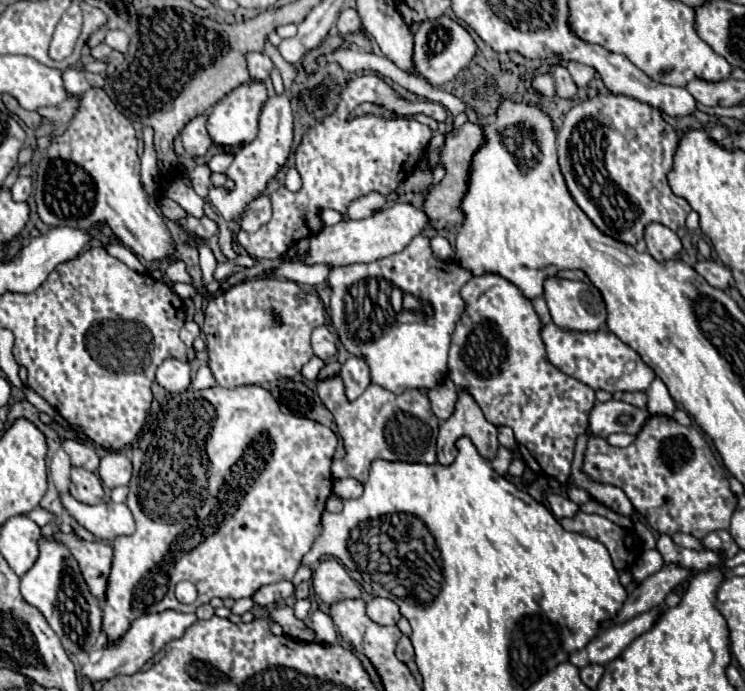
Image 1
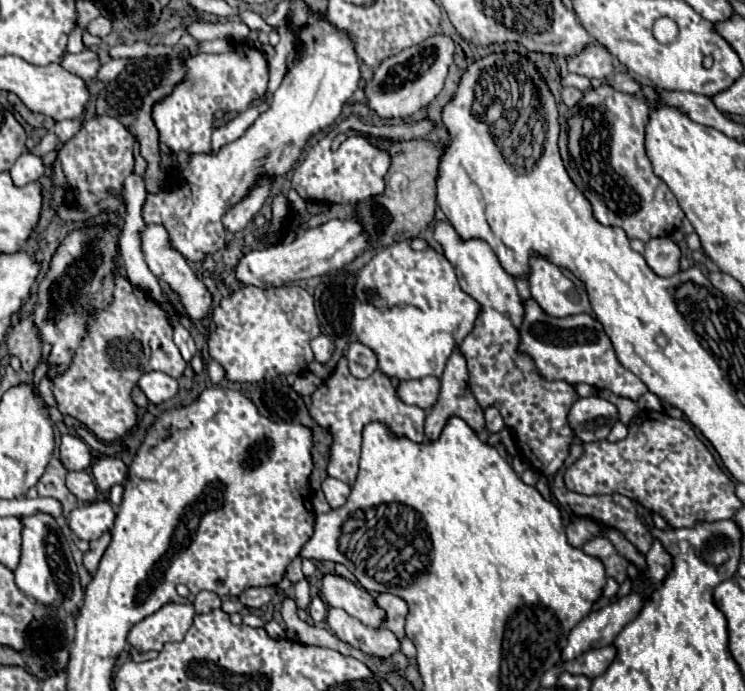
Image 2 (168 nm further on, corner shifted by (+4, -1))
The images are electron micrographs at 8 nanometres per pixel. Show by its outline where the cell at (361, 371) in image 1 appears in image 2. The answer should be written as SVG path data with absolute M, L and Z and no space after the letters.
M354 341L348 347L346 357L350 361L352 375L356 375L358 379L366 379L368 375L372 375L372 371L378 369L378 357L376 357L376 353L370 347L366 347L364 343L360 343L360 341Z

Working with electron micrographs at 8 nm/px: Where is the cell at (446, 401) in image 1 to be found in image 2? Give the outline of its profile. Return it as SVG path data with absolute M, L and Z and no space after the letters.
M424 377L418 381L400 381L396 387L396 395L408 403L408 405L416 405L424 411L428 411L428 407L432 407L432 403L436 403L436 395L440 393L440 381L436 377Z

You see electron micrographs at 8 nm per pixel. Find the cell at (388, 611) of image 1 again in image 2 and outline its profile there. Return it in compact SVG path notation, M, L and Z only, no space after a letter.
M380 593L376 595L376 605L382 607L388 615L388 623L386 627L398 637L404 639L404 623L406 623L406 615L408 615L408 605L402 597L392 595L392 593Z

